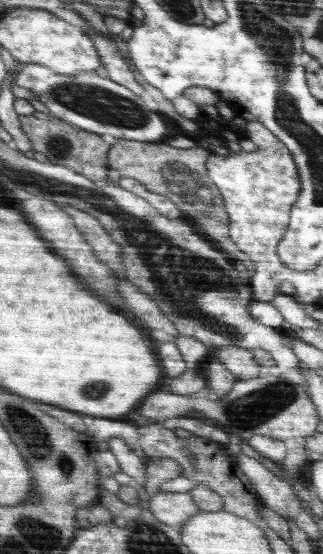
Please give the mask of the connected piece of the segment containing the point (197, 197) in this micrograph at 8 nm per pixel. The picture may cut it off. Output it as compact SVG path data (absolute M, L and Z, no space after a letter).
M117 137L117 143L109 151L109 163L121 177L136 179L147 191L165 196L182 211L182 218L203 229L207 239L213 239L219 249L229 253L231 259L251 263L249 256L233 243L229 235L229 216L220 189L212 182L206 170L207 158L214 151L197 145L193 149L177 149L166 143L142 142Z

